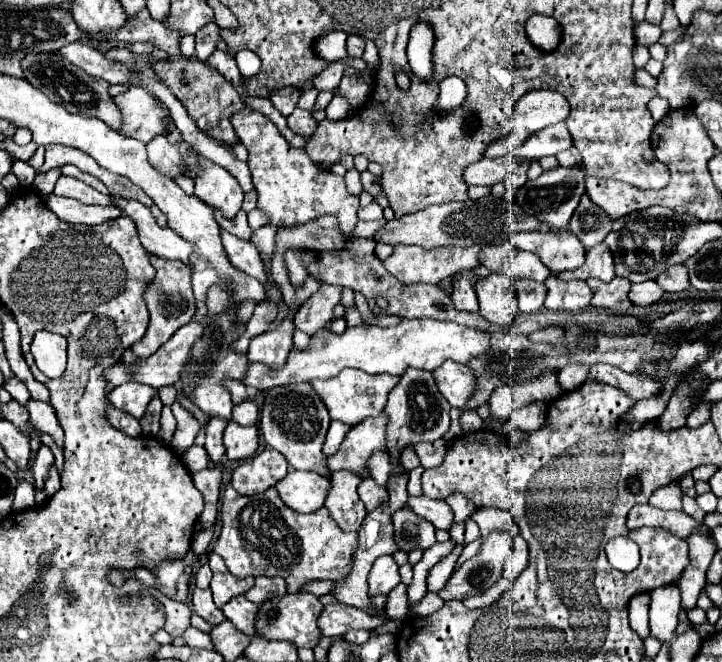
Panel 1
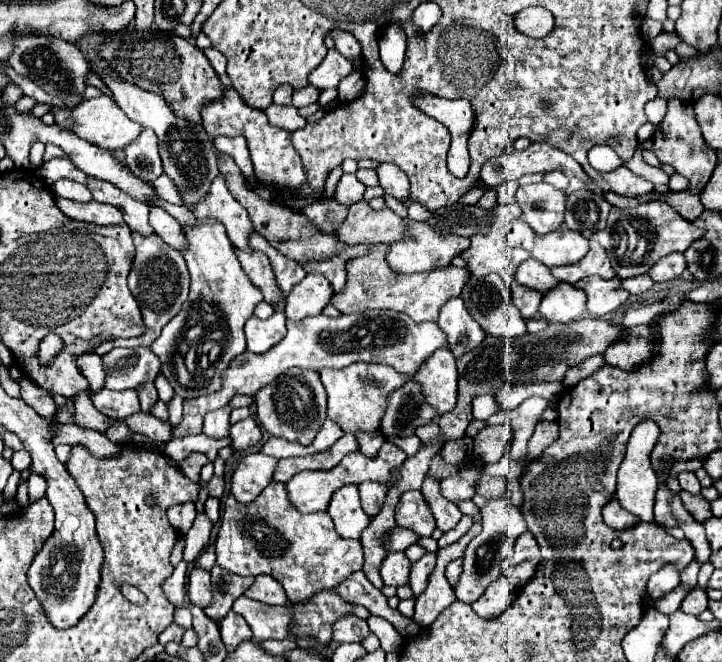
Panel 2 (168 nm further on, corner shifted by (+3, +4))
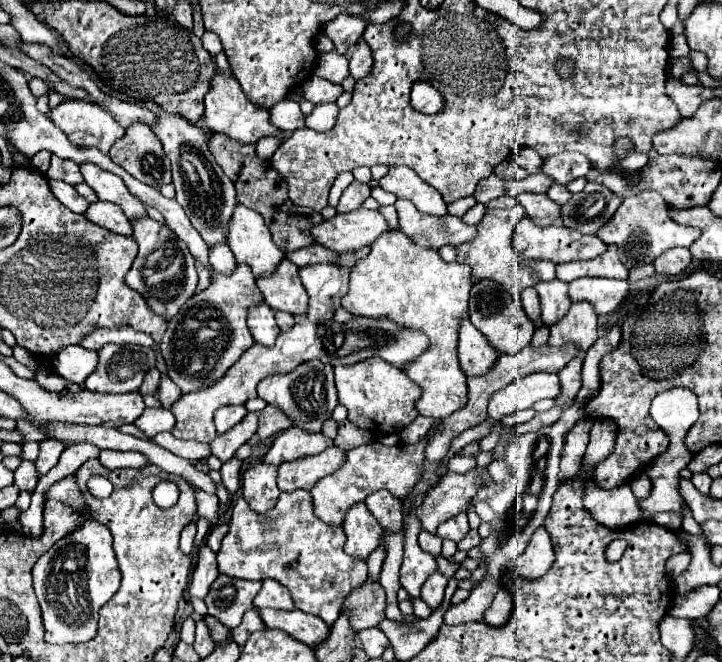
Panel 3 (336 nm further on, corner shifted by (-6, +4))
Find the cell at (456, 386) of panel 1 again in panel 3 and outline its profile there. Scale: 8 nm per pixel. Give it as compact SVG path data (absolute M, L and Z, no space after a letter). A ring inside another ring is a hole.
M400 230L382 234L372 246L370 254L360 258L350 270L350 290L342 298L342 308L354 316L380 318L388 316L400 326L424 330L430 338L430 348L422 358L406 366L406 374L422 388L416 410L422 416L438 420L448 418L452 412L466 404L466 374L458 362L458 324L468 310L468 292L472 288L470 266L458 262L444 262L436 250L416 246Z

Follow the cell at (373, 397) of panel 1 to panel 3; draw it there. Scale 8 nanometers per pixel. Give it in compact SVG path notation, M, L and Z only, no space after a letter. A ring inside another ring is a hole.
M382 358L362 360L352 366L334 366L336 374L336 388L338 388L338 402L348 408L348 420L360 428L372 430L376 438L392 432L402 432L414 418L416 400L422 396L418 384L414 384L406 372L386 364Z

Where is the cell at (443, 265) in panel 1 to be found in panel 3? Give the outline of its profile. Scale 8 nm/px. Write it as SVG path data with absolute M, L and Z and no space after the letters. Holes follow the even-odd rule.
M396 200L394 206L398 210L400 230L416 246L422 248L440 250L446 244L460 246L462 242L470 242L478 234L476 226L466 224L462 218L454 218L450 214L446 214L444 218L420 214L410 200Z

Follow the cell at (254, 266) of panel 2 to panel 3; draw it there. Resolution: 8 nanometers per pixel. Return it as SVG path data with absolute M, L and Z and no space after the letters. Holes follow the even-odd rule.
M284 258L270 276L260 276L256 284L270 308L290 314L306 312L308 294L298 278L298 268L288 258Z

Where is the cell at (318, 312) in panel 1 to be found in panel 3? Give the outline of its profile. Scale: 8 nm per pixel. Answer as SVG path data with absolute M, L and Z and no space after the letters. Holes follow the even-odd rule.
M362 248L358 252L342 254L340 264L314 264L300 268L300 278L310 298L306 318L312 322L332 320L334 310L340 306L342 296L348 292L350 268L358 258L364 258L366 254L368 248Z

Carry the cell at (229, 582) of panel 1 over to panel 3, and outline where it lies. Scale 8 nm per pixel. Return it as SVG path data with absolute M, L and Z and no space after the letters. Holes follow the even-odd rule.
M220 574L210 588L210 594L204 598L208 606L208 614L222 622L226 628L236 628L246 610L254 604L254 596L258 594L262 582L238 580L226 574Z

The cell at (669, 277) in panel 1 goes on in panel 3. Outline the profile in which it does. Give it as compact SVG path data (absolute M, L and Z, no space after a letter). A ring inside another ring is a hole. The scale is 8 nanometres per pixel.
M674 248L674 250L668 250L662 256L658 256L654 260L654 268L658 274L678 276L688 268L690 262L692 262L692 256L690 256L688 248Z

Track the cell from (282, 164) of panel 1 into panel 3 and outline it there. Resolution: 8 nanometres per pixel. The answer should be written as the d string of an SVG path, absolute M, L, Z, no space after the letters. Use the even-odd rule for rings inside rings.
M216 72L214 80L212 80L212 86L210 86L210 92L204 98L204 104L206 104L206 112L204 112L206 126L212 132L216 132L216 134L224 134L224 136L228 136L232 140L238 140L242 144L256 144L260 138L282 134L270 122L268 110L254 106L246 98L246 94L242 92L242 88L240 88L240 84L238 84L236 78L228 78L228 76L222 76L222 74Z

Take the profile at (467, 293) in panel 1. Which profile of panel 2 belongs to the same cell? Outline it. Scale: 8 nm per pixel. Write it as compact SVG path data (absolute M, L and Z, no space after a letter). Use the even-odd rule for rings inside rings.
M451 298L441 308L437 324L445 332L449 350L455 356L455 360L477 348L485 338L485 332L477 326L477 322L473 322L471 314L461 304L461 298Z

